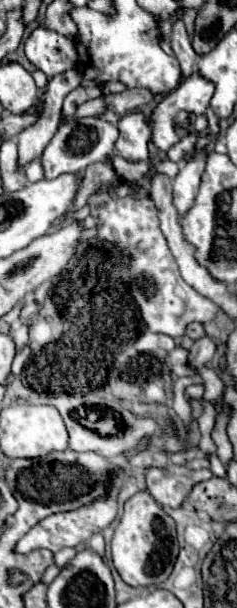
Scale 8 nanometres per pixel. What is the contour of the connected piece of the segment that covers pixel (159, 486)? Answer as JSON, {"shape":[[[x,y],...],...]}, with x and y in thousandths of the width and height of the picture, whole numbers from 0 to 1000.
{"shape":[[[713,765],[696,771],[637,768],[612,785],[620,785],[620,808],[637,811],[637,817],[671,831],[738,837],[789,821],[789,811],[823,794],[899,785],[899,778],[882,771],[814,775],[814,771],[781,771],[772,765],[755,768]]]}

